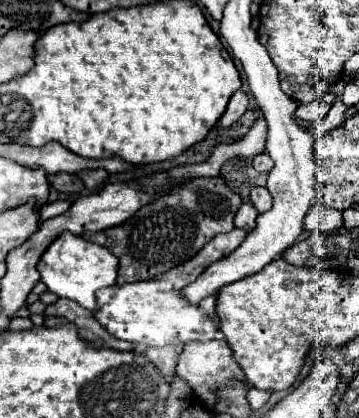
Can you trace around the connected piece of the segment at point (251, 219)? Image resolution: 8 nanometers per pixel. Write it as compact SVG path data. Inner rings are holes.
M242 202L242 206L238 208L236 212L236 218L234 218L234 224L244 228L244 230L252 230L256 226L256 208L250 204L250 202Z

